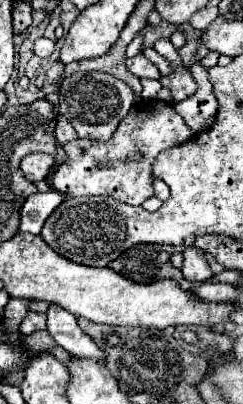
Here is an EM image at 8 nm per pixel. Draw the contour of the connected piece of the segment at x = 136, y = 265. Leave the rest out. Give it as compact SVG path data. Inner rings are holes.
M138 244L126 250L122 256L118 256L114 262L110 262L108 268L138 284L172 278L178 282L182 290L194 288L194 284L190 284L182 276L182 272L170 264L170 256L158 244Z

